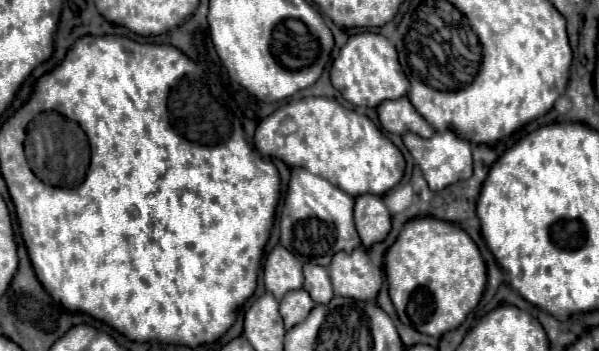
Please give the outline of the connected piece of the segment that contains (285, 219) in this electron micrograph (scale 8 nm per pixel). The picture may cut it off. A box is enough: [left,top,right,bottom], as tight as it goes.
[280,168,360,266]

